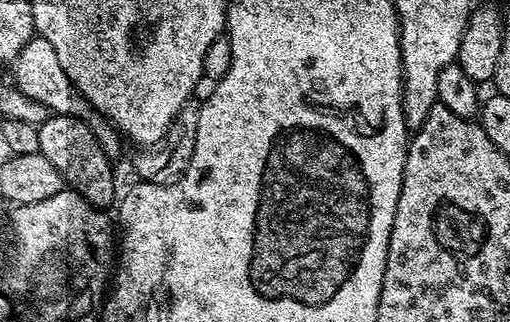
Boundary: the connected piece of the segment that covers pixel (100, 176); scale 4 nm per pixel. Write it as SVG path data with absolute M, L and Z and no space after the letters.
M61 113L50 115L38 126L38 147L73 193L82 195L82 199L97 207L108 207L112 200L112 204L117 200L116 181L112 178L113 162L106 151L102 151L98 139L94 139L94 131L90 131L85 121Z

